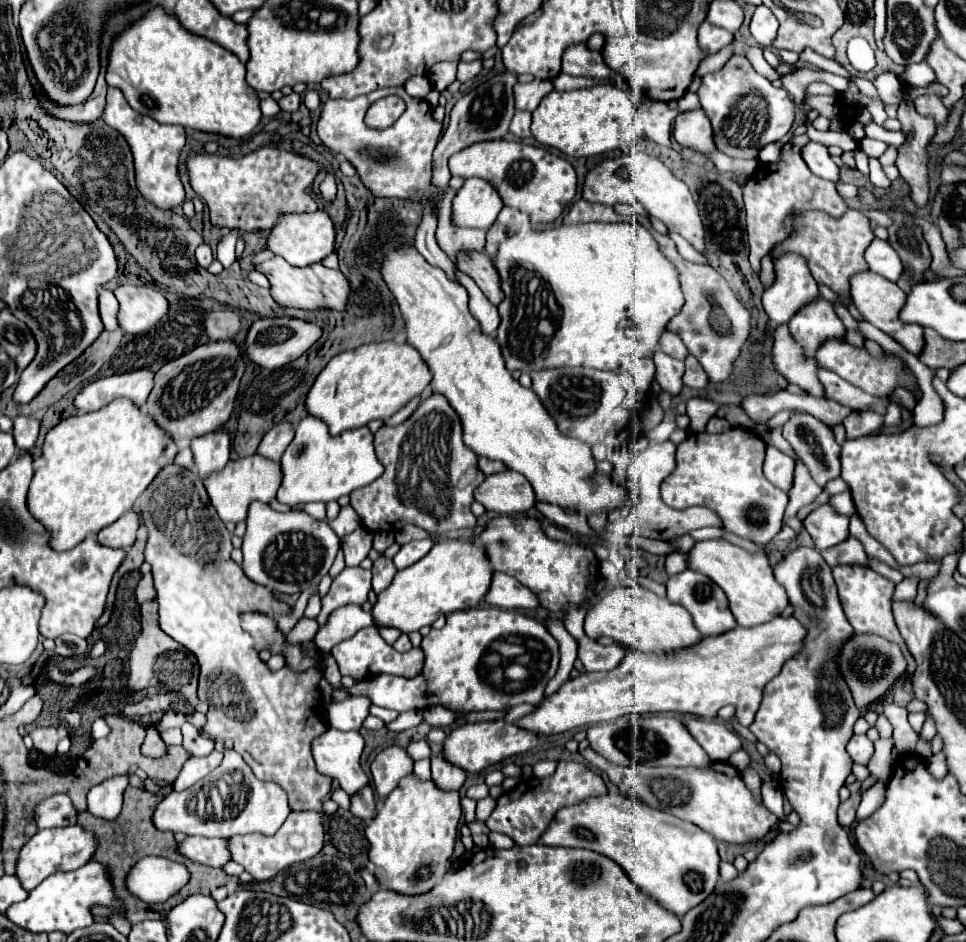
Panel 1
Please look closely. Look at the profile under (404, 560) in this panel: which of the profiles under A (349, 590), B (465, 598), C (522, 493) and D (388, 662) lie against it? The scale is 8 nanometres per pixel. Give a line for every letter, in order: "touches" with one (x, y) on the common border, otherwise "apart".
A: apart
B: touches (418, 560)
C: apart
D: apart

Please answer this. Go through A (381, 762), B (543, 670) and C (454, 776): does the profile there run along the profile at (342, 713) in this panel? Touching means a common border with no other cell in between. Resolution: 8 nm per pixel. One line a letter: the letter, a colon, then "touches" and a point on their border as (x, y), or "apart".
A: apart
B: touches (363, 696)
C: apart

